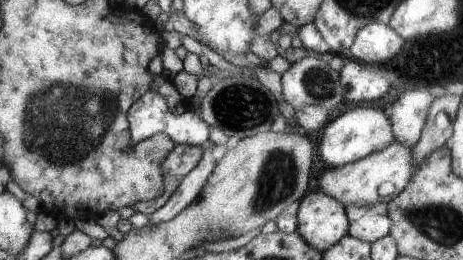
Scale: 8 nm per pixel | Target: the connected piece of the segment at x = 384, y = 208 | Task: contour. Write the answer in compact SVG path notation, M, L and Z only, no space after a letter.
M388 203L374 205L346 205L350 216L349 235L373 244L390 234L393 221L388 212Z

